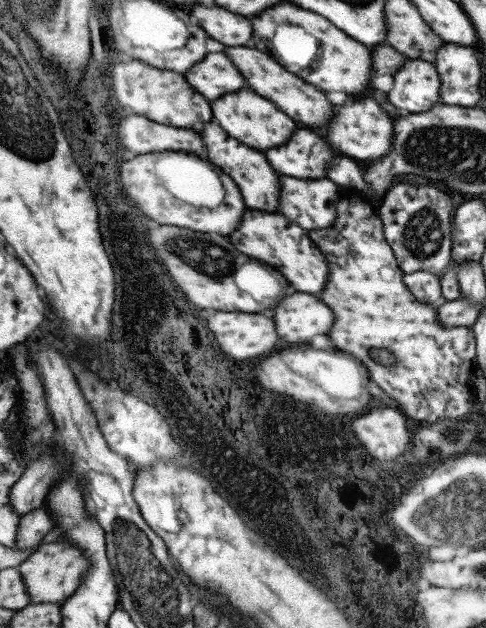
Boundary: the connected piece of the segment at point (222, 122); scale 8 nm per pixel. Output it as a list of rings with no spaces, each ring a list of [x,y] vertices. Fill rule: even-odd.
[[[240,88],[238,92],[229,92],[219,96],[216,100],[210,101],[210,106],[212,106],[214,120],[228,136],[262,152],[266,148],[284,144],[296,128],[296,124],[284,112],[280,112],[274,104],[270,104],[268,100],[244,88]]]

